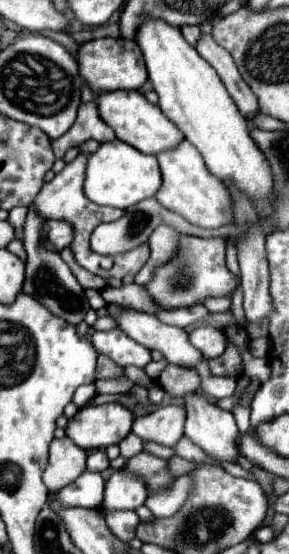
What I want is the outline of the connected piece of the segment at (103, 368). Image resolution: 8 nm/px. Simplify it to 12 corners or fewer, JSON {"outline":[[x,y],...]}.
{"outline":[[97,353],[95,379],[123,375],[107,355]]}

